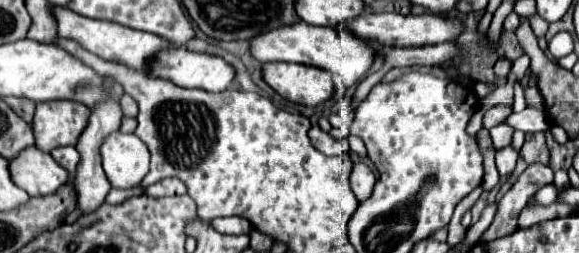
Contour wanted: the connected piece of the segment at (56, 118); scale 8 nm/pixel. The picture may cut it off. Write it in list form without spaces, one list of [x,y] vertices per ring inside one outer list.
[[[49,101],[37,103],[33,119],[35,145],[49,153],[55,147],[75,147],[79,135],[87,127],[91,111],[75,101]]]

